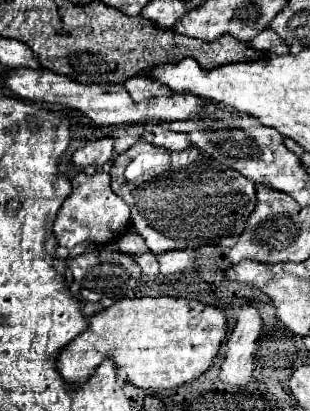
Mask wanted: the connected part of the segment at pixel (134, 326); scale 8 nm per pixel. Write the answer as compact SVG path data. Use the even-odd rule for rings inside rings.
M140 297L140 299L120 299L108 309L90 317L88 329L78 335L66 349L58 355L58 371L70 383L84 383L102 359L112 357L116 367L124 369L128 381L144 389L174 389L188 381L198 379L208 371L214 357L220 351L220 343L226 337L226 313L222 307L204 305L196 299L184 297Z

